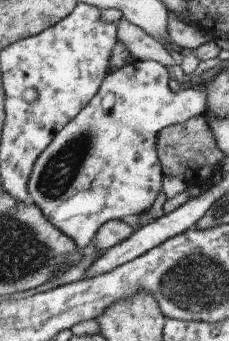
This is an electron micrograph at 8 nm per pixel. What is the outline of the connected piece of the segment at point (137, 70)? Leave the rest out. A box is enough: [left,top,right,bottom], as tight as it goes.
[27,59,207,251]

